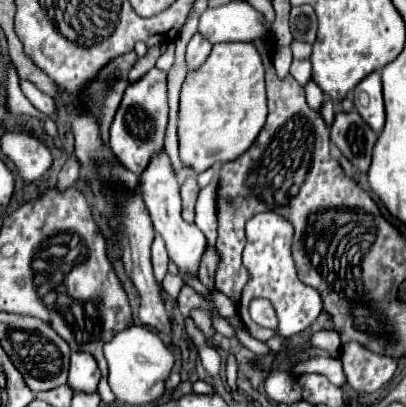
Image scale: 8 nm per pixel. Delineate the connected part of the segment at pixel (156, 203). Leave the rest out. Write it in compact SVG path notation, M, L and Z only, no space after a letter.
M164 149L150 159L146 171L140 175L138 189L140 189L140 195L142 195L148 211L150 211L156 233L166 241L168 257L178 265L180 273L194 273L196 275L198 263L202 259L202 251L206 251L206 237L202 235L202 231L196 225L186 223L180 215L180 209L182 209L180 181L178 181L178 175L174 173L170 157Z

